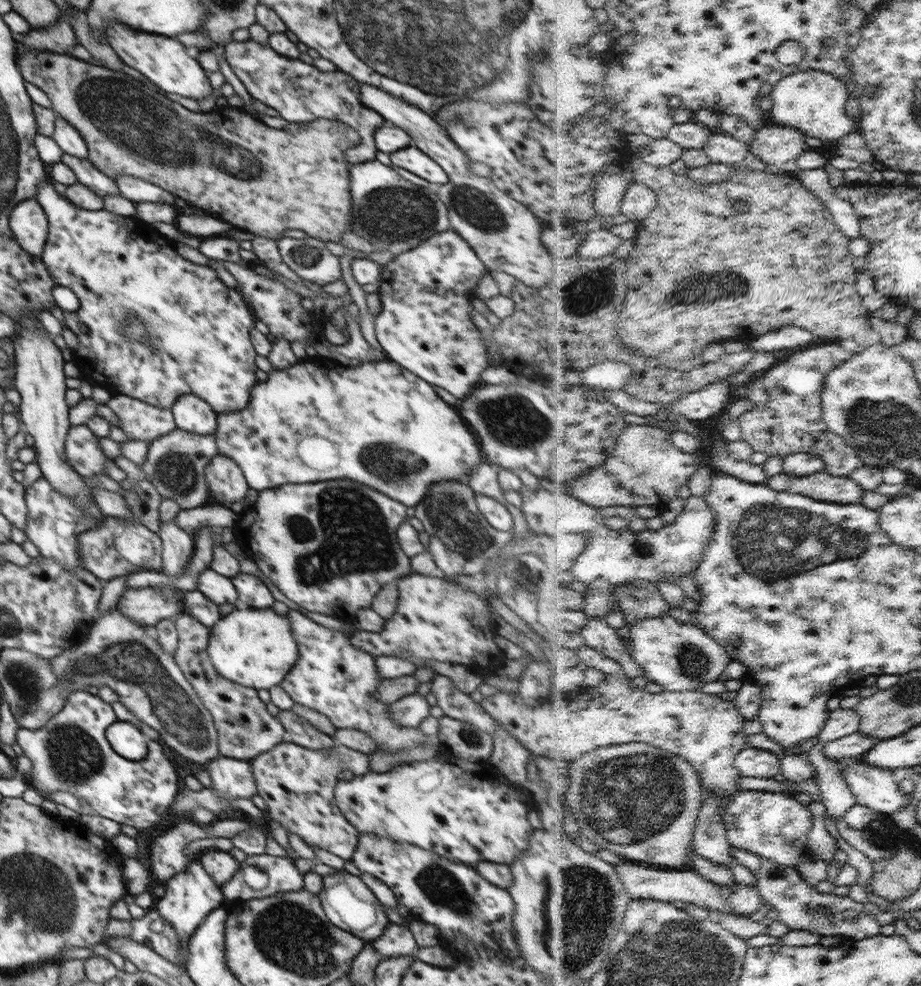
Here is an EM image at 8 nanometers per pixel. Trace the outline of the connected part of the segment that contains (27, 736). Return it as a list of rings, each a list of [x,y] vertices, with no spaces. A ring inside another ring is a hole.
[[[74,690],[66,698],[65,707],[51,718],[42,728],[30,730],[20,727],[16,732],[15,747],[19,753],[32,761],[29,785],[47,798],[48,794],[65,791],[78,799],[85,800],[96,814],[119,824],[136,828],[139,832],[151,830],[161,824],[170,806],[173,806],[180,786],[178,780],[182,772],[164,742],[148,739],[147,755],[142,761],[129,761],[120,756],[108,742],[106,729],[118,717],[110,703],[102,701],[98,695],[85,690]]]

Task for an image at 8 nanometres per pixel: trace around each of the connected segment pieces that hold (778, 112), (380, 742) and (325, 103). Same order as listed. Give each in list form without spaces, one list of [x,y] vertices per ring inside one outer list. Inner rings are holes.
[[[803,70],[798,74],[784,75],[772,95],[775,101],[772,118],[778,125],[793,126],[807,136],[821,138],[826,143],[839,142],[860,129],[859,118],[851,118],[846,110],[851,97],[848,85],[825,70]]]
[[[288,609],[286,616],[298,647],[298,658],[288,672],[288,676],[285,676],[279,685],[295,703],[325,714],[337,729],[356,729],[365,732],[375,740],[375,743],[379,746],[378,751],[389,752],[392,755],[419,744],[436,742],[434,738],[423,735],[422,731],[418,731],[418,727],[400,726],[391,719],[391,714],[387,709],[389,703],[380,702],[377,699],[376,689],[382,678],[377,673],[375,657],[356,648],[349,641],[347,633],[340,630],[330,630],[294,609]]]
[[[251,39],[233,40],[224,47],[228,66],[261,108],[274,108],[290,123],[312,122],[318,118],[344,122],[360,135],[360,143],[345,150],[347,162],[355,165],[376,160],[375,132],[383,125],[384,118],[360,100],[359,82],[354,82],[354,77],[337,69],[330,73],[322,72],[313,64],[282,56],[269,44]]]

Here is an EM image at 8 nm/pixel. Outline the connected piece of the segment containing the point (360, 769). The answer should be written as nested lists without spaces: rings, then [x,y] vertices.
[[[285,742],[259,754],[250,763],[257,794],[264,798],[266,813],[272,820],[280,823],[288,833],[298,835],[306,845],[326,850],[344,860],[352,858],[359,833],[337,808],[332,785],[340,780],[344,770],[358,776],[368,774],[371,760],[366,753],[340,744],[330,750],[312,750]]]

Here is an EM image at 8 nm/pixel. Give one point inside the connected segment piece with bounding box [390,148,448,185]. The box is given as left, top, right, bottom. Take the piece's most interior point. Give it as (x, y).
(415, 161)

